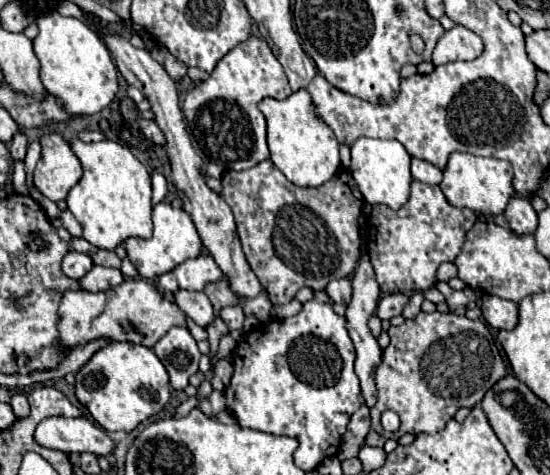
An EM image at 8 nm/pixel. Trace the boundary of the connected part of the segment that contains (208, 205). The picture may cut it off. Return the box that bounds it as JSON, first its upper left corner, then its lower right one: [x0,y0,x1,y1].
[105,34,265,296]

